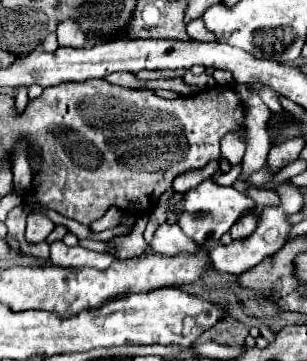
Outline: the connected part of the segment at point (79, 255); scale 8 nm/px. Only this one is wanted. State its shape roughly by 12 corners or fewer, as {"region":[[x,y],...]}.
{"region":[[62,242],[50,246],[58,266],[92,266],[106,270],[112,254],[98,254]]}

